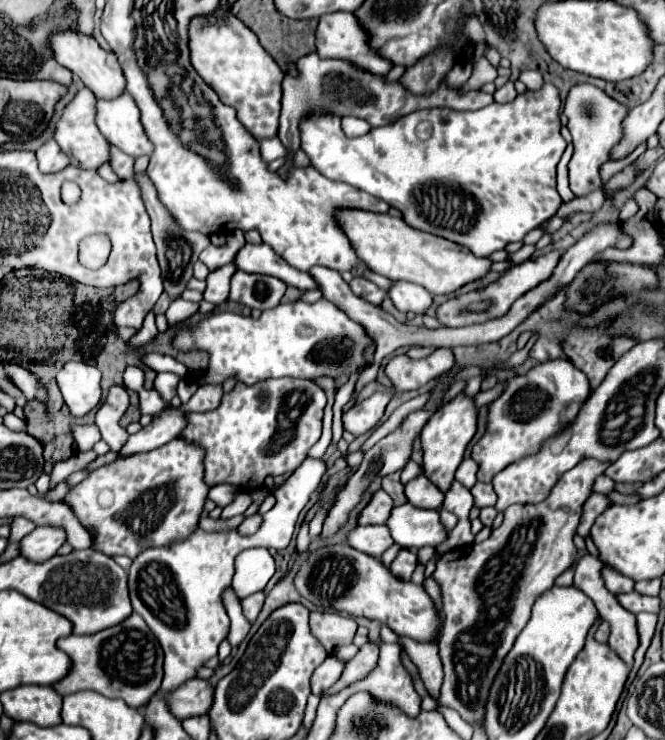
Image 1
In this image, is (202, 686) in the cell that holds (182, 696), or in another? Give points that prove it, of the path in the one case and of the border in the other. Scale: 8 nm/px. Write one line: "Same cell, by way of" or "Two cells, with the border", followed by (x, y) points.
Same cell, by way of (192, 690)

